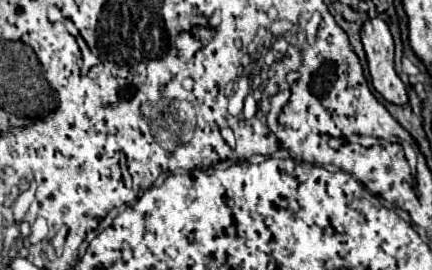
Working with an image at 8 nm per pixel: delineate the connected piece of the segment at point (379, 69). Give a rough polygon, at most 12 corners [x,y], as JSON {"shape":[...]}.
{"shape":[[382,19],[362,27],[374,89],[394,105],[408,87],[394,71],[394,41]]}

